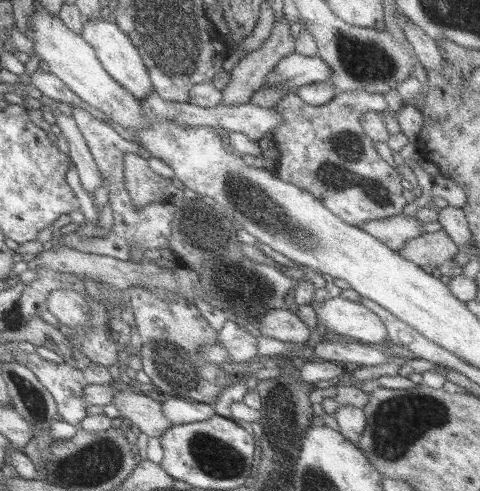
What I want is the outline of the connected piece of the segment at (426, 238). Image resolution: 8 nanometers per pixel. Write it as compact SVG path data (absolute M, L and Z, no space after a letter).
M443 231L424 233L405 242L395 251L403 260L415 266L436 268L444 262L452 261L457 252L455 244Z

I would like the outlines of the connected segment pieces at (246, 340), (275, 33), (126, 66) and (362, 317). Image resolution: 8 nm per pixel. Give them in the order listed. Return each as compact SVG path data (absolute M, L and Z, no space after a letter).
M226 319L223 322L223 327L216 333L215 345L221 346L227 352L231 363L248 361L254 364L256 362L257 344L255 337L248 334L243 327L235 324L232 320Z
M282 16L274 22L269 36L254 51L241 55L240 62L237 62L228 72L229 81L221 91L221 105L243 104L249 102L251 98L257 98L268 72L276 65L276 62L279 62L281 57L293 52L294 38L289 32L288 20Z
M97 18L84 21L81 36L93 47L97 60L105 72L127 92L130 92L138 101L143 100L152 91L152 84L141 60L141 55L136 46L127 35L121 32L115 23L108 22L106 18Z
M332 297L316 303L317 324L339 338L363 345L384 344L387 334L382 321L357 301Z

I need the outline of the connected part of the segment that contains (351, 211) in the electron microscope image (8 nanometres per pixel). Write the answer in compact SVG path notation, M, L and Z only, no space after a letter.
M347 91L336 94L329 99L329 102L321 106L309 106L297 95L287 94L270 109L278 112L282 120L277 128L267 132L267 135L271 135L278 150L278 163L274 166L278 180L293 184L311 194L331 214L337 216L344 224L353 227L401 213L406 201L402 196L400 175L377 155L372 140L365 136L358 121L359 116L364 112L378 112L387 109L382 94Z

